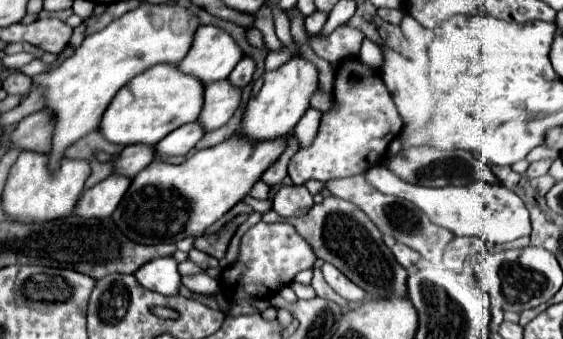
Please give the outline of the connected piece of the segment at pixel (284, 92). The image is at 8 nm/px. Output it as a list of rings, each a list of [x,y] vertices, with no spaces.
[[[294,56],[280,68],[264,72],[264,86],[256,98],[246,104],[244,118],[240,124],[240,134],[248,140],[272,140],[278,136],[288,136],[298,120],[310,108],[310,98],[318,88],[318,68],[302,58]]]

